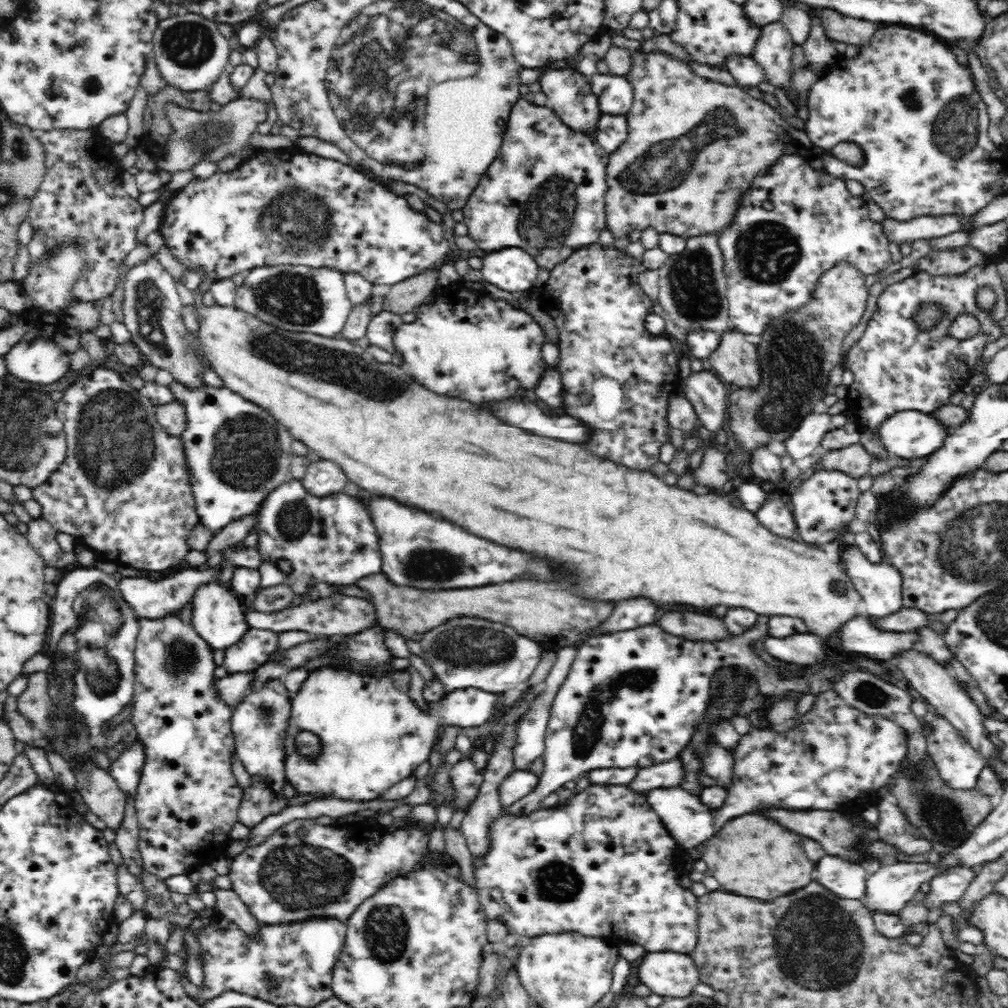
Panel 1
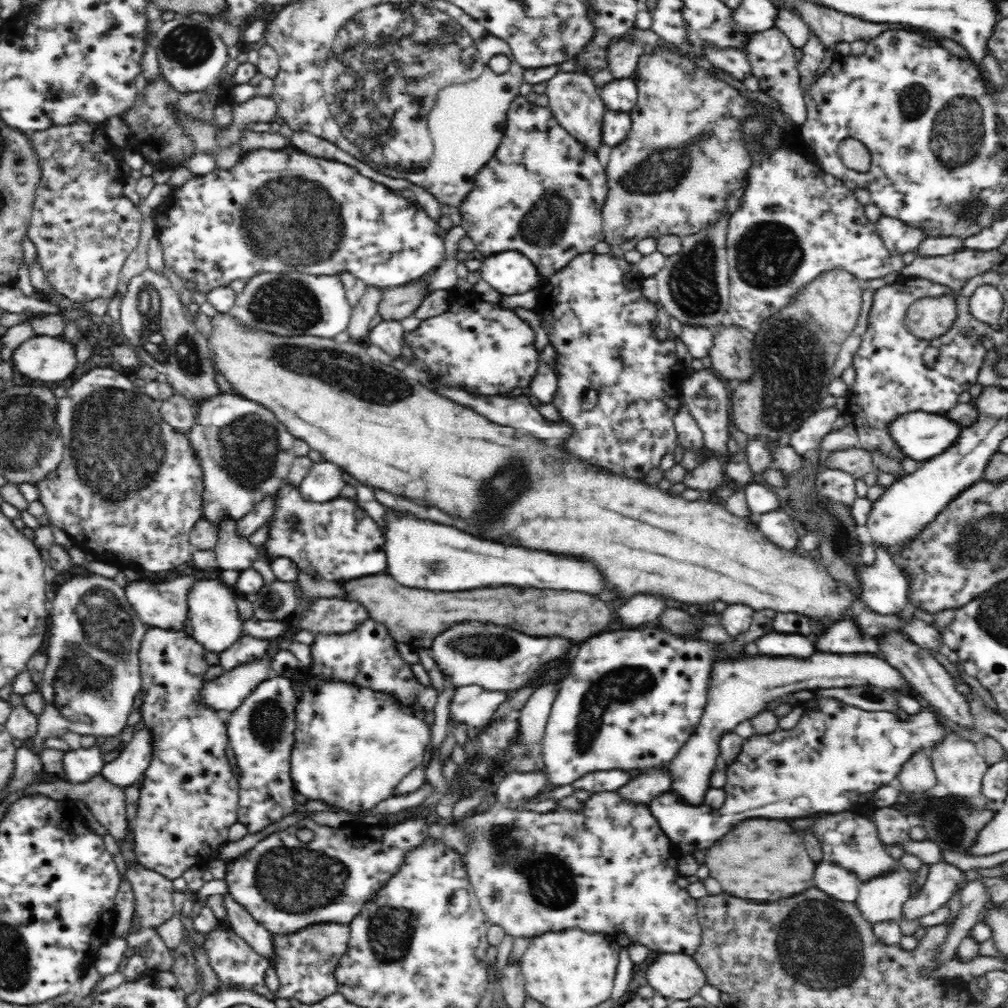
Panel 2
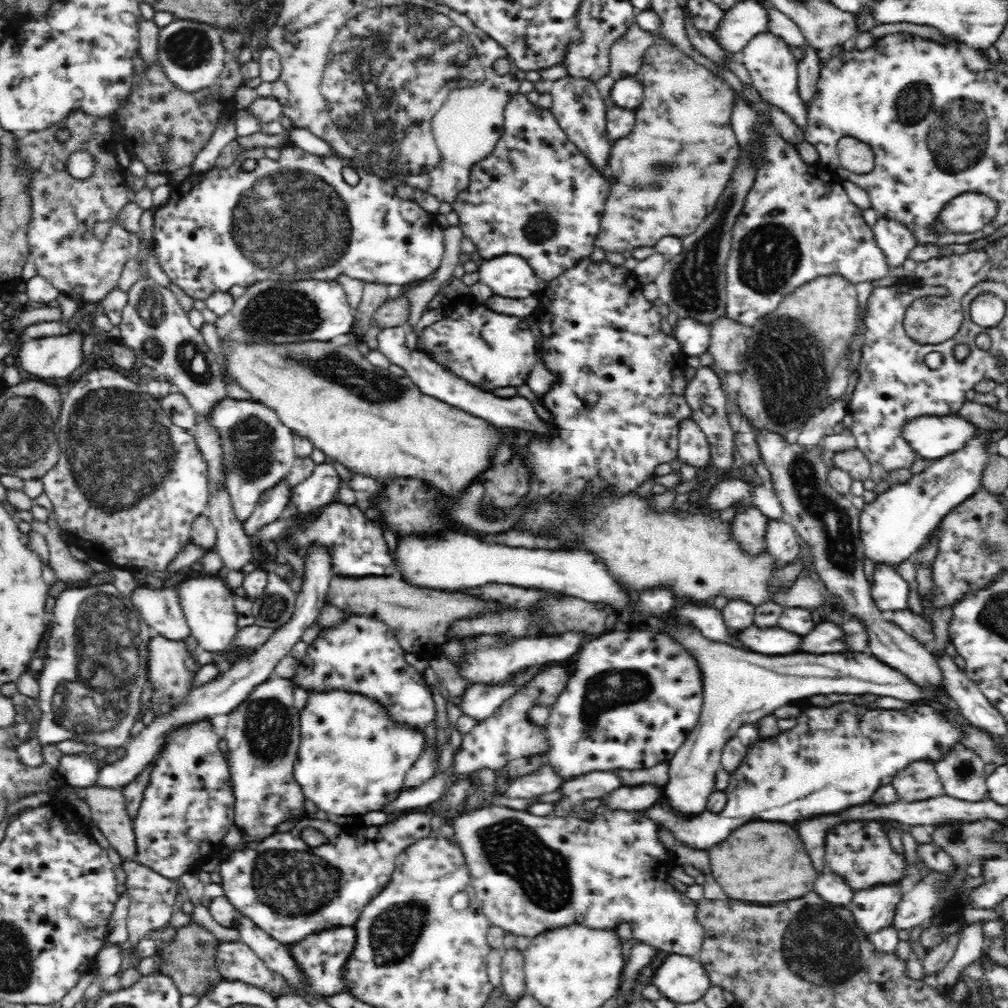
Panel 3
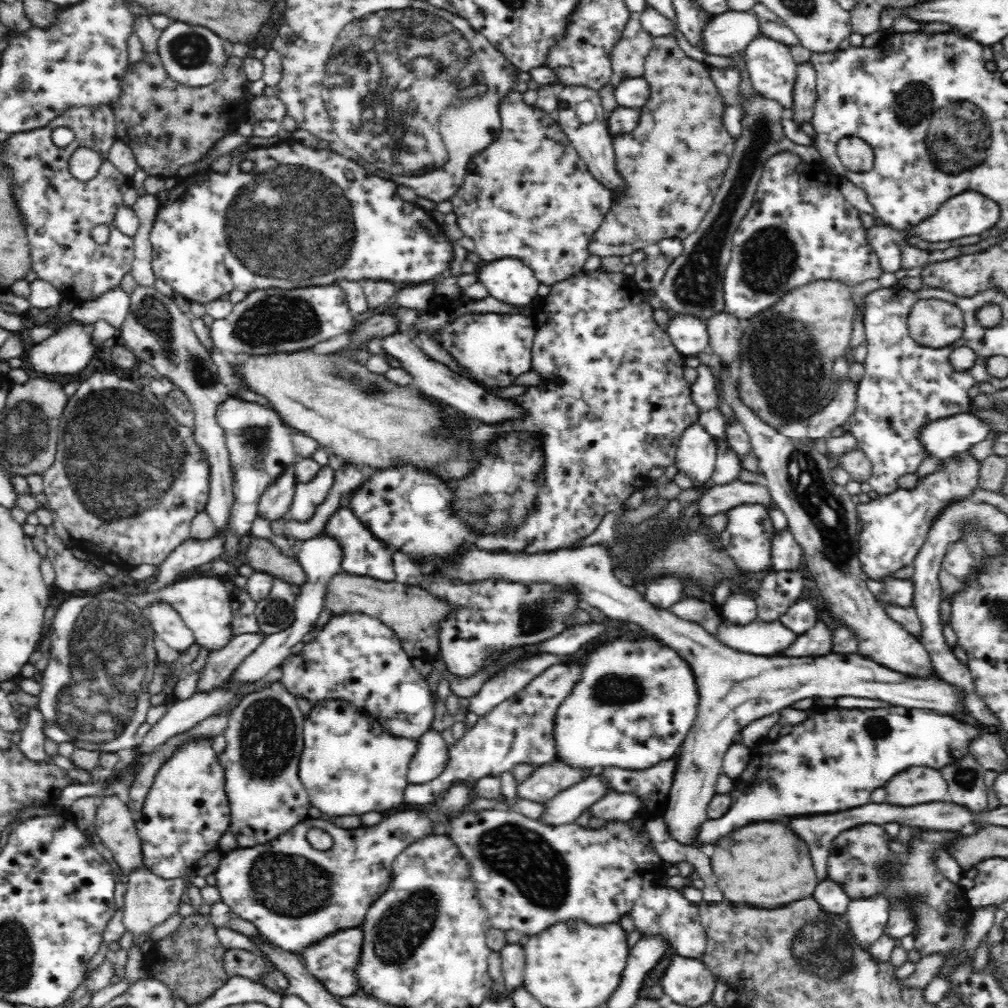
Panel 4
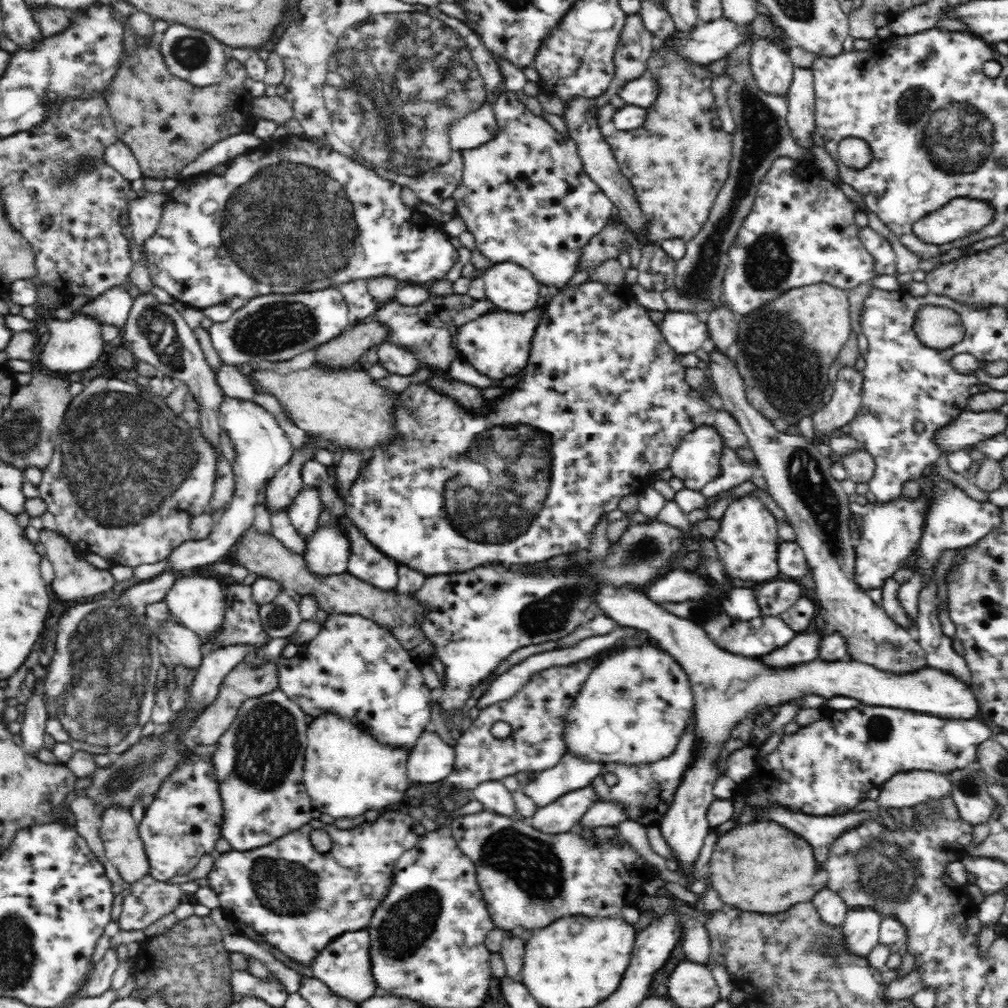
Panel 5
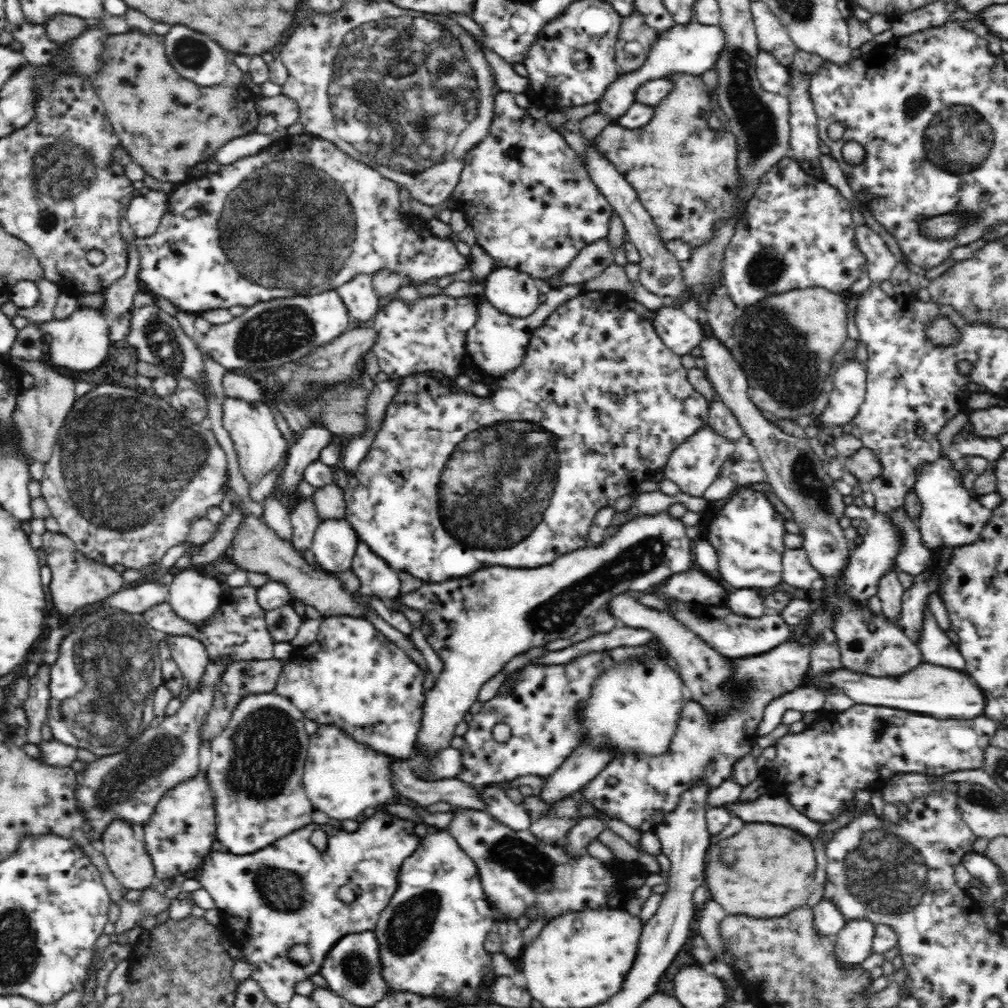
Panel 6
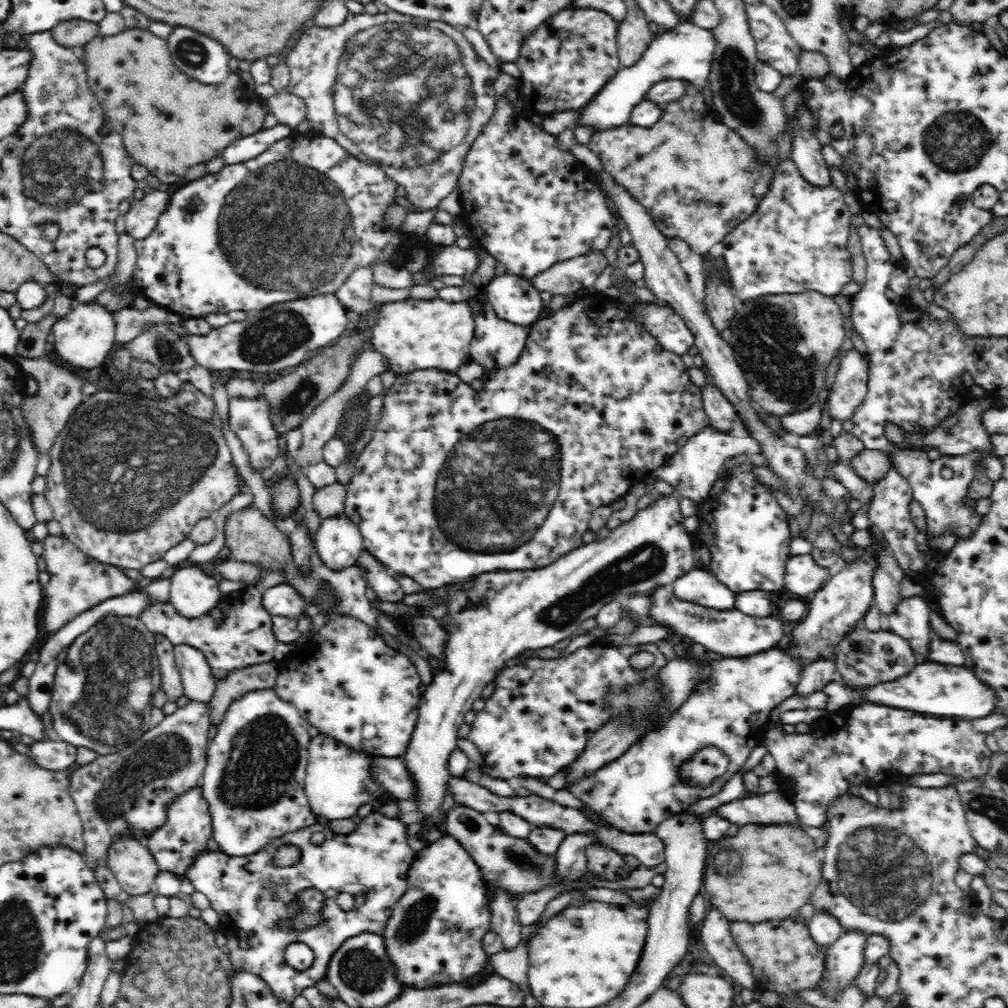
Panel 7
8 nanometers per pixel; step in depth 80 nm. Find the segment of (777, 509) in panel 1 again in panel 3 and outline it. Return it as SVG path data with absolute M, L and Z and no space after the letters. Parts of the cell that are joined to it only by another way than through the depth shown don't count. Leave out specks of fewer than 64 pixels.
M769 519L767 530L768 552L772 552L780 564L790 564L798 556L798 550L801 550L794 527L786 520Z

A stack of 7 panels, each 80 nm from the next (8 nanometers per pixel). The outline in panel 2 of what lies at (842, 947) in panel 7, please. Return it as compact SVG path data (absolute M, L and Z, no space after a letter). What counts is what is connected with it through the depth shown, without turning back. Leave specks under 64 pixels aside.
M900 866L888 872L888 876L877 876L862 883L854 905L872 928L879 922L896 921L910 896L910 884L914 880L915 876Z

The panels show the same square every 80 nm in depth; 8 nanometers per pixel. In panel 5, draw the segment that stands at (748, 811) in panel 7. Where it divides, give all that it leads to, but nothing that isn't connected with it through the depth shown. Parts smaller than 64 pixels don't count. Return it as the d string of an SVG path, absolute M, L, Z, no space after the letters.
M764 808L764 820L774 820L778 824L784 824L786 828L794 830L802 838L806 838L812 848L818 862L827 860L830 844L835 842L846 830L861 824L867 818L874 819L872 812L860 812L860 814L848 814L847 816L800 816L798 812L788 812L786 808Z

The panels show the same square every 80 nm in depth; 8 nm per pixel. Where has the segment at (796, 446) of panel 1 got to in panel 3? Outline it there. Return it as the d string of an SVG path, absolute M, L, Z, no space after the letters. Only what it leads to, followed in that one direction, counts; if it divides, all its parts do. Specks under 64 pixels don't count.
M834 399L830 406L825 404L820 413L805 422L797 443L804 448L818 449L820 440L825 436L832 436L834 426L840 424L849 413L850 401L848 400Z

